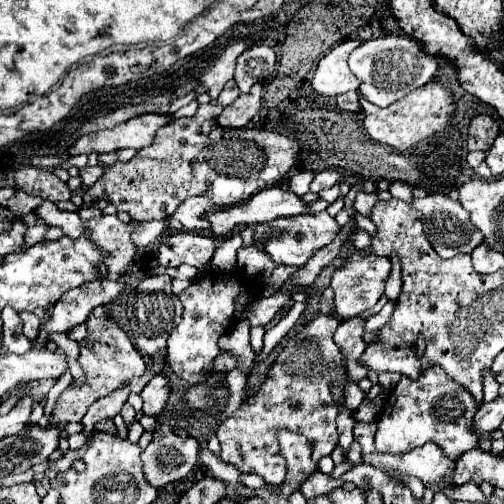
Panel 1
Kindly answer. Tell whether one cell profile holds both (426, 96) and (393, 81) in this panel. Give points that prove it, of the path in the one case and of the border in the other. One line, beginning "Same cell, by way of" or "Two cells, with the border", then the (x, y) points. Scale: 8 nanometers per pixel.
Two cells, with the border (361, 97), (368, 99), (368, 102), (380, 108), (385, 108), (434, 80)

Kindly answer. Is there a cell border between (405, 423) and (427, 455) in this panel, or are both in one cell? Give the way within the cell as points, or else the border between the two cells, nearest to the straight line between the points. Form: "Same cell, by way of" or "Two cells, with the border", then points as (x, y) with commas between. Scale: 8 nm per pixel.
Two cells, with the border (375, 422), (374, 446), (377, 453), (402, 455), (412, 450), (420, 449), (427, 443), (434, 443), (442, 449), (445, 457), (455, 461)

